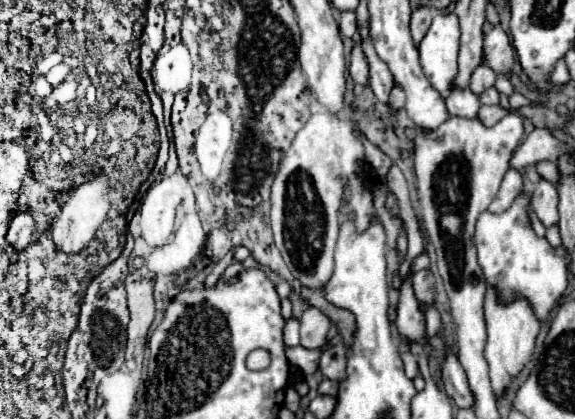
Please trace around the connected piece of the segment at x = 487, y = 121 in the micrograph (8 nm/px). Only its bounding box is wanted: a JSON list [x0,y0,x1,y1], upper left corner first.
[478,106,508,126]

